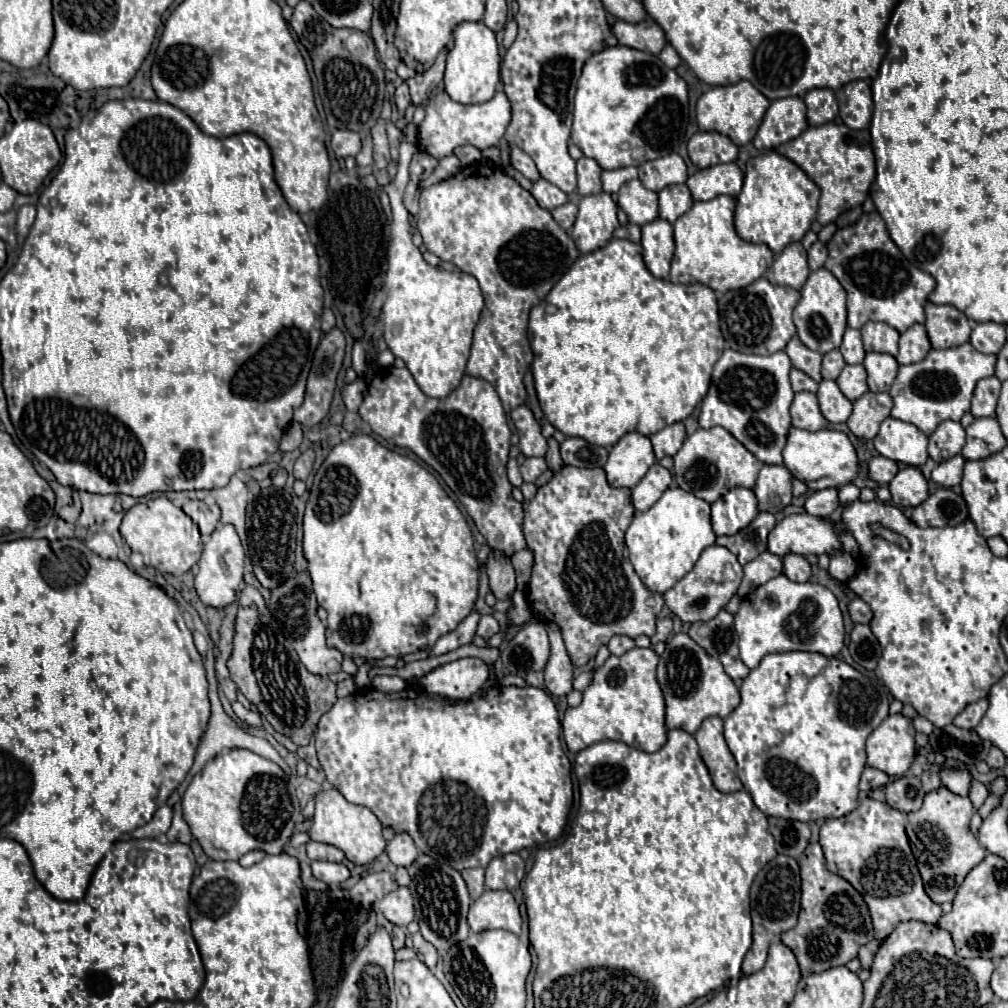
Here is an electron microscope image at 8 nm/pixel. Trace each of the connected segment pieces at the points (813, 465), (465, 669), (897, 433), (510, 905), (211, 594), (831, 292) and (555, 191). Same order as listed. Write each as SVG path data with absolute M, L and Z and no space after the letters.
M790 428L790 436L784 448L784 466L790 474L802 480L810 490L824 490L824 488L838 488L842 484L850 484L860 470L856 448L852 446L850 438L838 430L818 430L808 432L800 428Z
M460 658L426 674L420 678L420 684L426 686L428 694L448 700L466 700L484 686L488 670L480 658Z
M888 416L880 424L880 432L874 438L876 450L900 464L922 466L928 460L928 436L924 436L914 424Z
M486 890L478 900L472 902L468 924L472 932L502 928L520 934L522 916L514 896L508 890Z
M222 524L210 534L210 538L204 544L204 552L202 552L198 566L200 566L200 570L196 574L194 586L196 586L198 598L206 606L226 608L228 604L232 604L238 598L236 594L244 584L244 580L242 580L242 576L244 576L244 548L242 548L240 538L234 532L232 524Z
M820 268L816 272L810 272L802 288L802 298L794 308L794 324L798 330L798 338L810 350L826 354L840 348L846 330L846 290L830 270Z
M538 180L538 182L534 182L532 196L538 200L538 204L540 204L544 210L554 210L556 206L562 206L562 204L568 202L568 194L562 192L558 186L550 184L548 180Z

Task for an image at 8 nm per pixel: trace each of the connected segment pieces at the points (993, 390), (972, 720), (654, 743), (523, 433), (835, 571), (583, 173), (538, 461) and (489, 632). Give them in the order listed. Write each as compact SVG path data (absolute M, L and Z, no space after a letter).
M996 376L984 378L976 384L974 396L972 396L972 416L974 418L994 418L996 416L996 402L1000 394L1000 380Z
M986 698L978 700L978 702L972 702L954 718L954 726L958 726L958 728L976 728L976 724L982 720L986 710L988 710L988 700Z
M632 648L622 656L610 656L598 670L592 672L592 682L584 690L584 698L580 706L568 708L562 720L564 740L570 752L578 754L586 746L600 742L600 740L618 740L632 748L644 752L656 752L666 742L666 726L664 726L664 696L656 682L656 664L658 656L652 648Z
M518 406L512 410L512 422L520 436L520 450L524 456L544 456L548 450L548 442L540 432L540 424L528 406Z
M842 552L842 556L832 556L832 558L830 558L830 568L828 568L828 572L830 572L836 580L840 580L840 582L850 582L850 580L856 576L858 566L860 566L860 564L854 562L854 558L852 558L850 554Z
M582 156L576 164L578 164L578 194L590 196L602 192L602 182L600 182L602 168L598 166L598 162L594 158Z
M526 458L524 464L520 466L520 472L522 472L524 482L534 482L544 470L548 470L544 458Z
M482 616L480 618L480 624L478 624L478 630L476 630L476 634L478 636L482 636L482 638L490 638L490 636L494 636L494 634L498 634L500 632L500 626L498 626L498 622L492 618L492 616Z

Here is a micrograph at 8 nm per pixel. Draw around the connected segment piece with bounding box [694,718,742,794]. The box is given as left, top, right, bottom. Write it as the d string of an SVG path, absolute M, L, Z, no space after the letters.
M706 718L694 738L700 746L700 756L712 776L714 786L724 794L742 790L742 782L736 776L736 760L724 740L722 718Z

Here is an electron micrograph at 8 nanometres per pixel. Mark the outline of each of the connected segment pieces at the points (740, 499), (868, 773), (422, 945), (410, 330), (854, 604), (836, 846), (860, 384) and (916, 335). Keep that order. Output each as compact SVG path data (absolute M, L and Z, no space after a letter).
M732 488L728 494L712 502L712 530L716 536L732 536L746 528L758 514L756 496L748 488Z
M866 766L864 768L864 774L862 774L862 780L860 780L860 790L868 792L868 790L874 790L874 788L880 788L888 782L888 774L882 772L882 770L876 770L872 766Z
M420 932L412 934L412 940L414 940L414 952L416 952L418 960L424 962L430 970L434 970L434 966L436 966L436 948L430 942L426 942Z
M408 124L406 134L402 136L396 178L386 188L390 196L390 204L392 204L392 242L388 250L388 272L386 272L386 288L384 288L386 300L382 306L384 342L388 344L390 352L396 358L402 358L406 362L406 368L412 372L416 384L422 388L424 394L434 396L434 398L446 398L460 384L464 376L464 368L466 368L470 344L472 344L472 332L484 308L484 298L482 298L478 280L474 280L474 276L460 272L460 270L444 270L444 268L430 266L422 258L422 252L412 244L410 220L408 220L408 210L402 204L402 194L408 184L408 164L414 152L416 152L416 132L414 132L414 124Z
M856 598L856 600L850 602L848 612L850 612L852 622L856 622L856 624L870 624L870 620L872 620L870 606L864 600L860 600L860 598Z
M864 796L850 816L828 818L820 828L820 846L824 850L826 868L848 880L860 892L870 910L874 938L880 942L904 920L936 924L942 916L942 908L932 902L924 890L904 826L904 812Z
M854 364L854 366L846 366L842 370L842 376L838 376L838 386L842 390L842 394L848 400L858 400L864 392L868 392L868 384L866 384L866 368L862 364Z
M912 324L904 334L900 334L900 350L896 354L898 364L916 364L930 352L930 340L922 324Z

